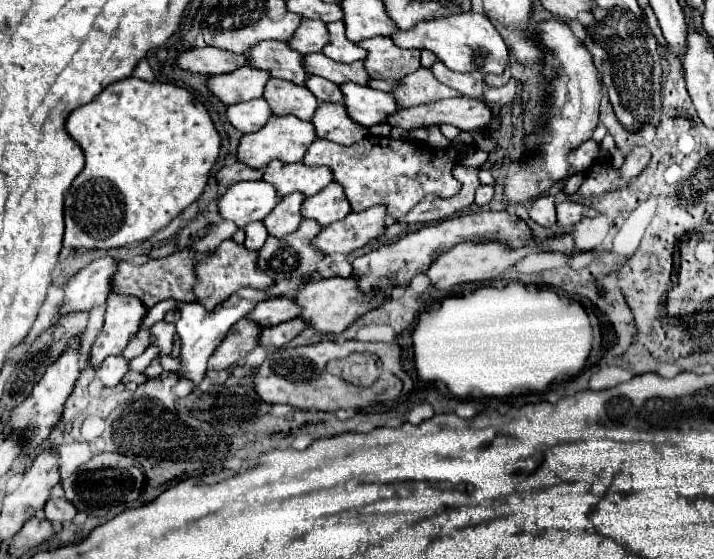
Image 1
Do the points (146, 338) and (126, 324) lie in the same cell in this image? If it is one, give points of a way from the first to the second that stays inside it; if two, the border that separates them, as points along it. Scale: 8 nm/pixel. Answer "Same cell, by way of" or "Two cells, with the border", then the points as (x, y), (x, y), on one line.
Two cells, with the border (122, 355), (122, 352), (128, 345), (128, 342), (141, 330), (142, 326)

